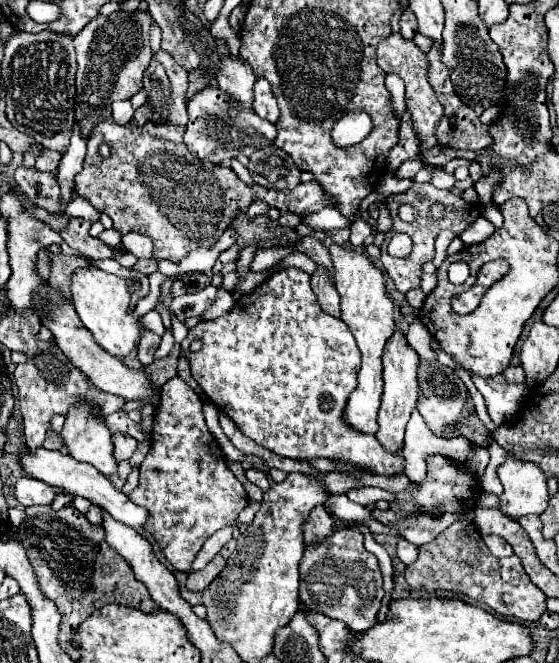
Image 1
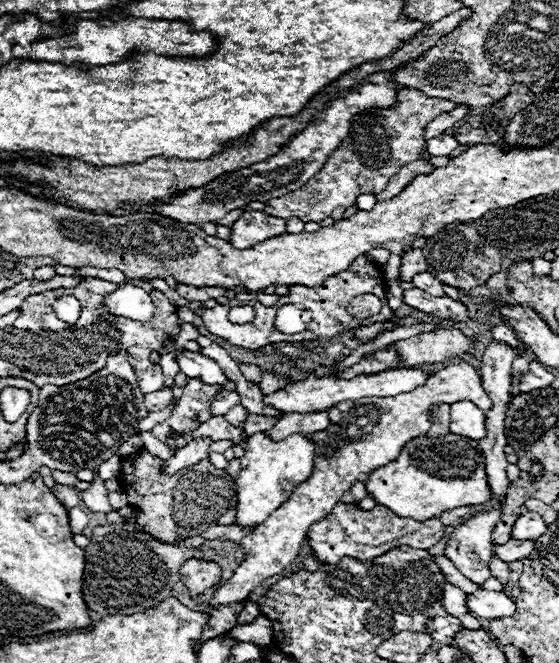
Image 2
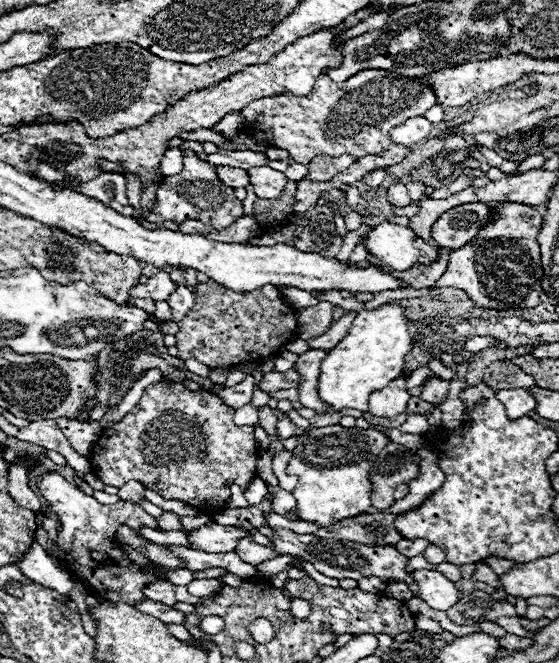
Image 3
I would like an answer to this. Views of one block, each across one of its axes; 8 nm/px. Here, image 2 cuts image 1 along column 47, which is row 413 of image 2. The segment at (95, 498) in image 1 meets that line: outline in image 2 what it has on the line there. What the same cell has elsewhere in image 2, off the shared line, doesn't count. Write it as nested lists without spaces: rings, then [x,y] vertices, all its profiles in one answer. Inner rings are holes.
[[[456,402],[450,406],[450,432],[470,438],[470,440],[480,440],[486,434],[484,426],[484,412],[474,406],[472,402]]]

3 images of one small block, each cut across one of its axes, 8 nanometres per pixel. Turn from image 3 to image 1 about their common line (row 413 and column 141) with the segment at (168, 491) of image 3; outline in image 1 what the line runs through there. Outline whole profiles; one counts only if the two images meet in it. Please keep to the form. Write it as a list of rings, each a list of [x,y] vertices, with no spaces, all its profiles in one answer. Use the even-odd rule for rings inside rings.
[[[104,120],[104,124],[98,124],[98,128],[94,128],[88,140],[88,154],[84,160],[84,168],[80,174],[76,174],[78,196],[86,198],[100,212],[106,212],[120,234],[134,230],[138,234],[150,236],[154,242],[154,258],[158,260],[170,260],[178,264],[194,248],[212,248],[230,226],[236,208],[248,208],[252,200],[264,200],[266,204],[276,206],[280,212],[298,212],[298,214],[310,214],[334,206],[332,204],[334,198],[316,180],[300,184],[300,188],[294,188],[292,192],[276,192],[258,184],[248,186],[234,174],[232,168],[196,160],[196,156],[192,156],[186,150],[182,136],[184,136],[184,126],[174,126],[170,122],[168,124],[146,122],[142,128],[134,128],[130,124],[118,126],[114,124],[114,120]],[[102,142],[110,144],[112,148],[112,156],[108,160],[104,160],[98,154],[98,146]]]

